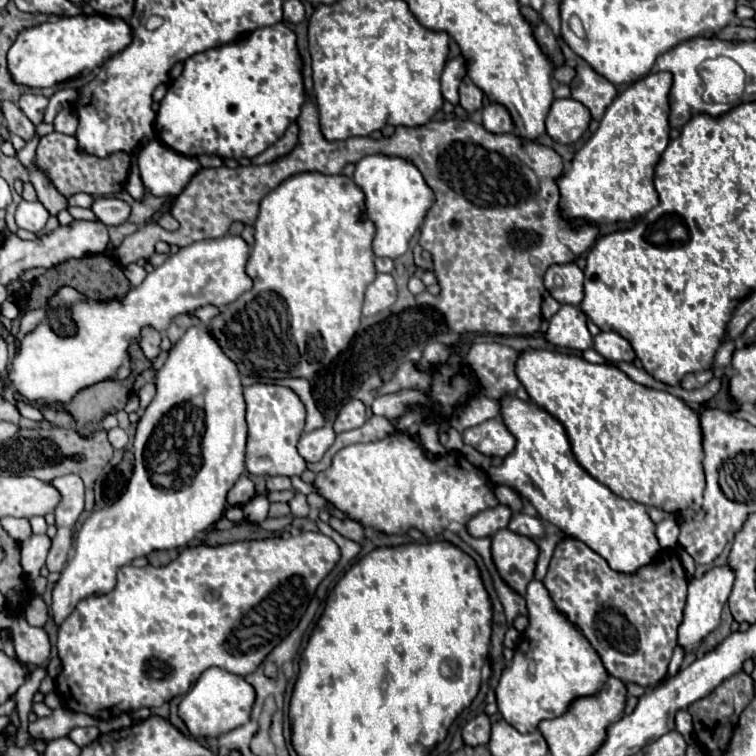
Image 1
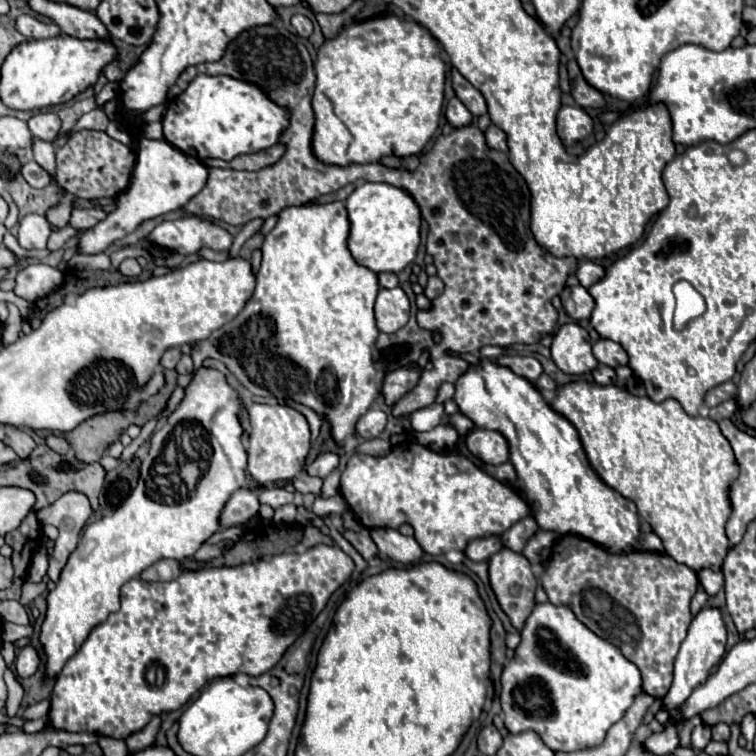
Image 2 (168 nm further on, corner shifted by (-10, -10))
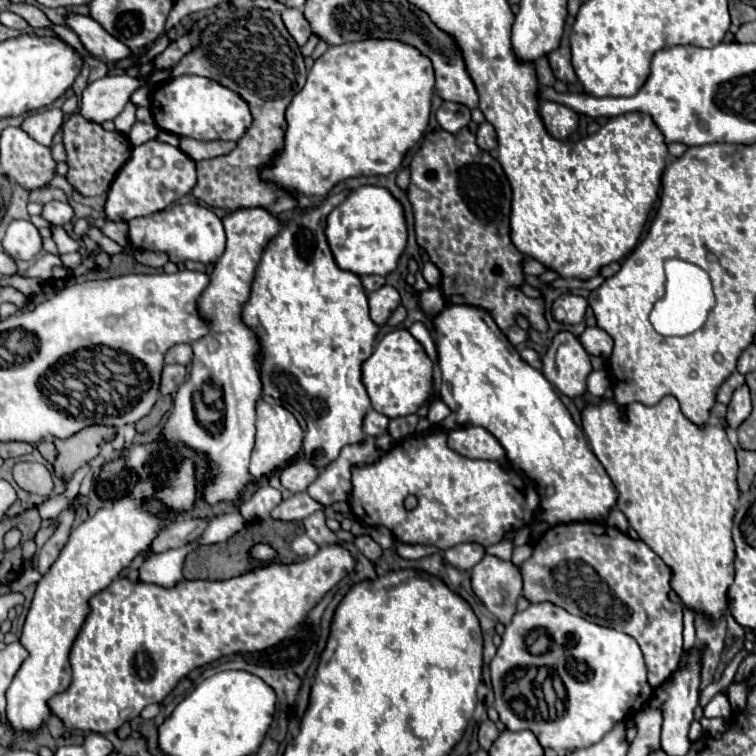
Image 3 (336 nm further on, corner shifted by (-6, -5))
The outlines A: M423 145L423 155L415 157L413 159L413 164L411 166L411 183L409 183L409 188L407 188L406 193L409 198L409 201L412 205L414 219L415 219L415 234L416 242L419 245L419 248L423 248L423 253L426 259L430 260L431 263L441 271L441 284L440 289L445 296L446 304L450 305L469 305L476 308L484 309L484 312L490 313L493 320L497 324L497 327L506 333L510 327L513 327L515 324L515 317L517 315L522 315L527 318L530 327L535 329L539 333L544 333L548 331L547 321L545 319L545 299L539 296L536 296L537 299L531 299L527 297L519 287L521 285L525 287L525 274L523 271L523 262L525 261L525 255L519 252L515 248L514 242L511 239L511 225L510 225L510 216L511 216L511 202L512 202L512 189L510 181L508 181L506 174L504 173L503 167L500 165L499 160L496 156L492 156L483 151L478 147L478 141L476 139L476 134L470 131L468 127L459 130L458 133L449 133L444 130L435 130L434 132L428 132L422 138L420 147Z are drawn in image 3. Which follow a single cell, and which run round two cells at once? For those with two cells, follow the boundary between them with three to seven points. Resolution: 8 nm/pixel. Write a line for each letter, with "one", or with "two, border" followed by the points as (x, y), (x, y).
A: one

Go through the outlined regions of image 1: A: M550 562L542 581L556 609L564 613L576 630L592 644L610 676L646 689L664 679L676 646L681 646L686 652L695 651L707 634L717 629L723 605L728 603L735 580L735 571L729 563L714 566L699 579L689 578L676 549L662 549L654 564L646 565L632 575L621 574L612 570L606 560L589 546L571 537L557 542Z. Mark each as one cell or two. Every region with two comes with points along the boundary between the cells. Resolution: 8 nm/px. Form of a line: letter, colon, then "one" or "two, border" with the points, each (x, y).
A: two, border (689, 578), (683, 616), (677, 629), (678, 645)

